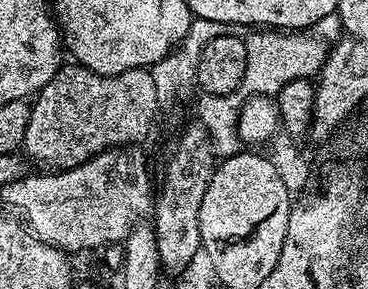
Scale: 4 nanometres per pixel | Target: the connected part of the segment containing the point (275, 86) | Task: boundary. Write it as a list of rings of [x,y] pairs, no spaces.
[[[264,28],[249,33],[246,44],[246,76],[243,93],[248,96],[276,96],[284,85],[299,78],[315,79],[324,66],[326,46],[308,32],[281,32]]]

